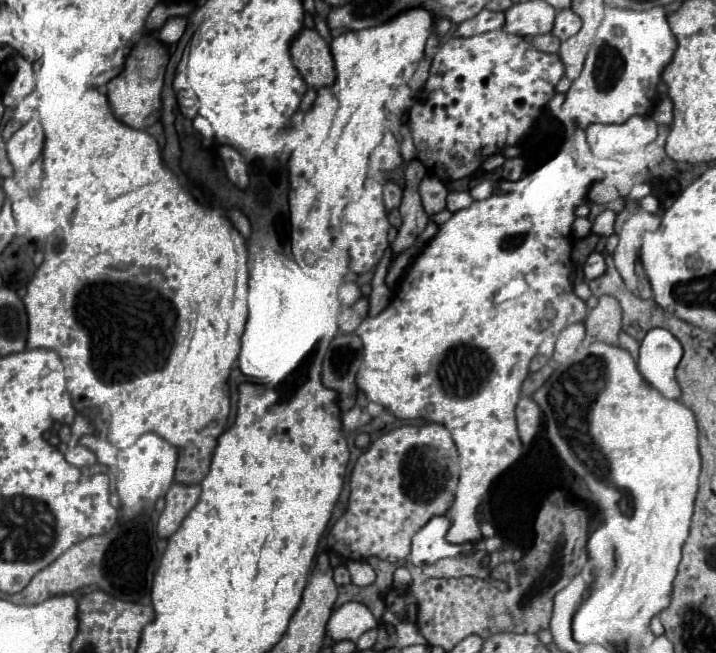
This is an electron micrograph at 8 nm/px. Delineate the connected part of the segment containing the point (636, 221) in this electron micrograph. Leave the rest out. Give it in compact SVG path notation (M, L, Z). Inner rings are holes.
M638 212L628 218L620 230L620 242L614 250L614 266L624 278L628 290L638 298L652 298L652 286L640 264L640 242L648 228L658 228L660 218L648 212Z

